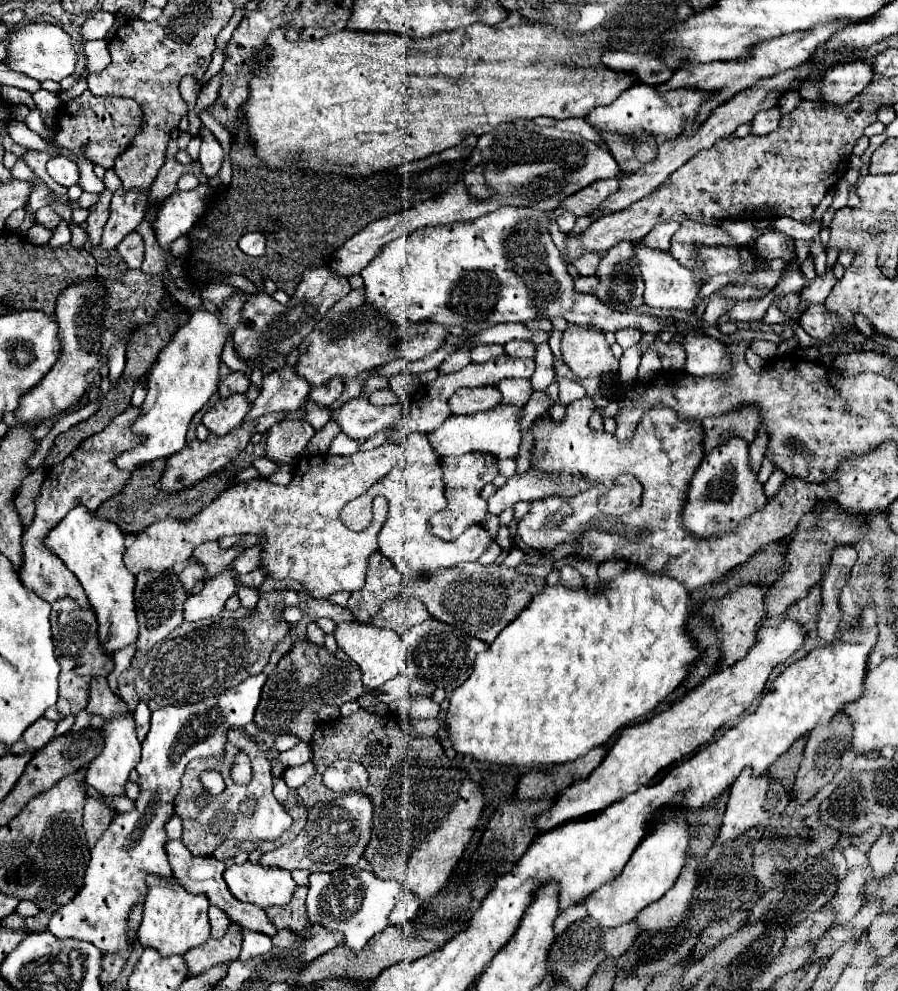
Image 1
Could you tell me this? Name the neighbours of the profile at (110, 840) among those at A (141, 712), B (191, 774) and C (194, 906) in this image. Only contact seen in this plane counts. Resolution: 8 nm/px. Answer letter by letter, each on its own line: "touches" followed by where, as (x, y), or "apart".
A: touches (149, 727)
B: touches (201, 758)
C: touches (154, 875)

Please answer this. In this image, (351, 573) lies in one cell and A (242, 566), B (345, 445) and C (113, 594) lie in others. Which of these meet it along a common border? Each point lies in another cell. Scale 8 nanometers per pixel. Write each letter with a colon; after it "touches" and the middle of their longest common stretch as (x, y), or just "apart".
A: touches (262, 556)
B: touches (343, 455)
C: touches (125, 564)

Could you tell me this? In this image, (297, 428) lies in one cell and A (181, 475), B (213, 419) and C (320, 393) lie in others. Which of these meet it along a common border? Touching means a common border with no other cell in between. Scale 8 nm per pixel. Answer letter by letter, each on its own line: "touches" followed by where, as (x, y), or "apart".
A: touches (276, 422)
B: apart
C: apart

